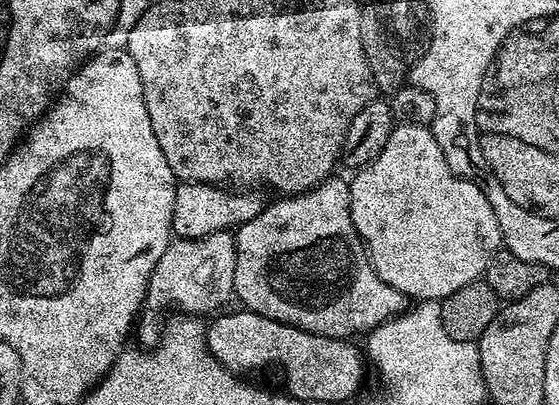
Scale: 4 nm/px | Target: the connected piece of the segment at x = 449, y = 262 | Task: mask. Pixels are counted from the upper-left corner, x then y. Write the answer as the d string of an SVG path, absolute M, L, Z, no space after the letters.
M395 124L388 143L384 143L384 151L355 173L358 174L354 181L349 182L352 223L366 244L366 252L380 279L408 299L441 303L448 295L460 291L460 287L479 280L492 255L503 248L500 223L496 211L492 211L492 203L488 203L479 185L467 177L459 177L448 167L448 159L444 159L444 151L440 151L430 125Z

